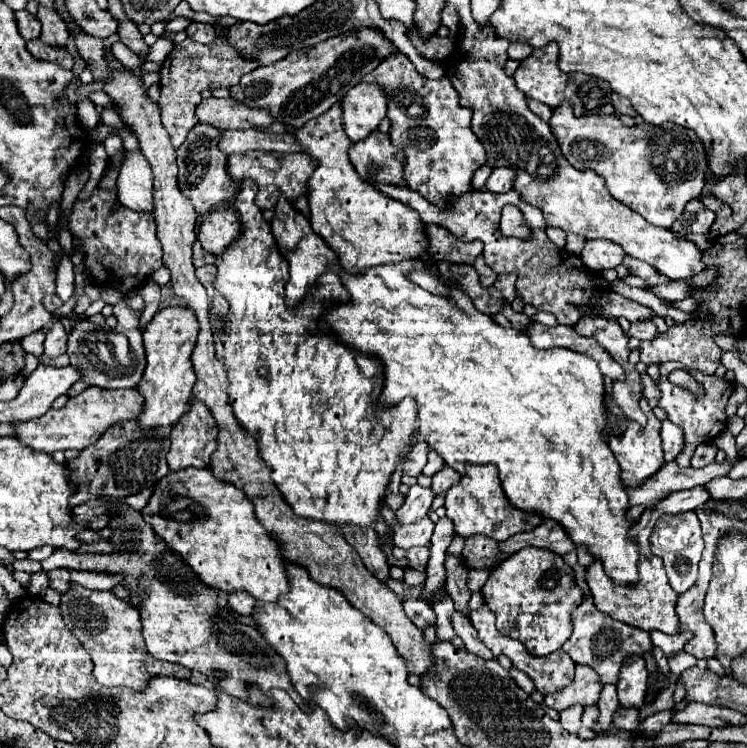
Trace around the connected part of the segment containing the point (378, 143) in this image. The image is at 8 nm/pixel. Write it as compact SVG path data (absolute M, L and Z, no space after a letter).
M371 133L365 141L355 143L349 149L349 157L353 167L357 169L359 177L369 183L367 173L373 169L371 165L381 165L381 169L373 175L377 181L385 181L391 185L405 185L403 181L404 151L399 147L393 147L387 133Z

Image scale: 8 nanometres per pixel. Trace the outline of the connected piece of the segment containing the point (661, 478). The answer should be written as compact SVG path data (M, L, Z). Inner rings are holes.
M727 461L721 465L711 463L703 469L693 469L693 467L683 469L677 463L665 463L653 477L649 477L649 481L645 481L645 485L639 485L639 489L625 487L625 491L629 495L629 505L653 507L661 499L669 497L671 493L703 485L703 483L711 481L713 477L727 475L729 469L731 469L731 465Z

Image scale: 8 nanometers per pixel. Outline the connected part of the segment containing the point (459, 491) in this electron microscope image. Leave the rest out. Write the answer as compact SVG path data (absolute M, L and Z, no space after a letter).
M467 465L467 473L461 477L461 481L445 493L445 509L447 517L455 525L455 533L461 537L487 535L495 541L505 541L511 535L535 529L543 521L539 513L525 513L509 503L501 489L497 467L493 465Z

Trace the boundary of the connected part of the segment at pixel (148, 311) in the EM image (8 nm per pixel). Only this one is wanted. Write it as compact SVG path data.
M149 279L149 281L140 287L139 293L141 293L145 303L145 311L141 315L141 327L145 327L149 323L149 319L155 315L155 311L159 309L161 291L159 291L157 283L153 279Z

